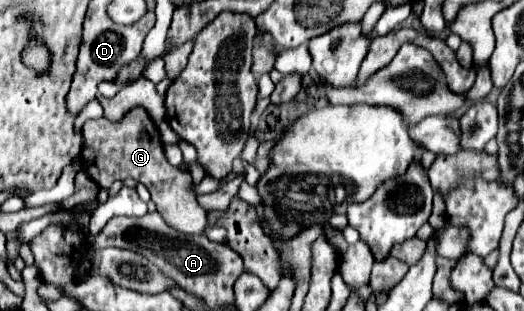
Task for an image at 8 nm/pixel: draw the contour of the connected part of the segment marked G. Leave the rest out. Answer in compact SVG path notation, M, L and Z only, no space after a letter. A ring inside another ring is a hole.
M141 106L131 108L117 122L105 116L87 120L83 124L83 148L81 148L83 170L101 188L109 188L115 180L125 178L133 178L145 184L153 202L157 204L157 212L165 218L165 222L169 222L175 230L181 230L183 234L201 234L207 228L207 210L203 210L195 200L191 176L167 162L161 144L161 134L155 132L157 126L149 118L147 110Z

